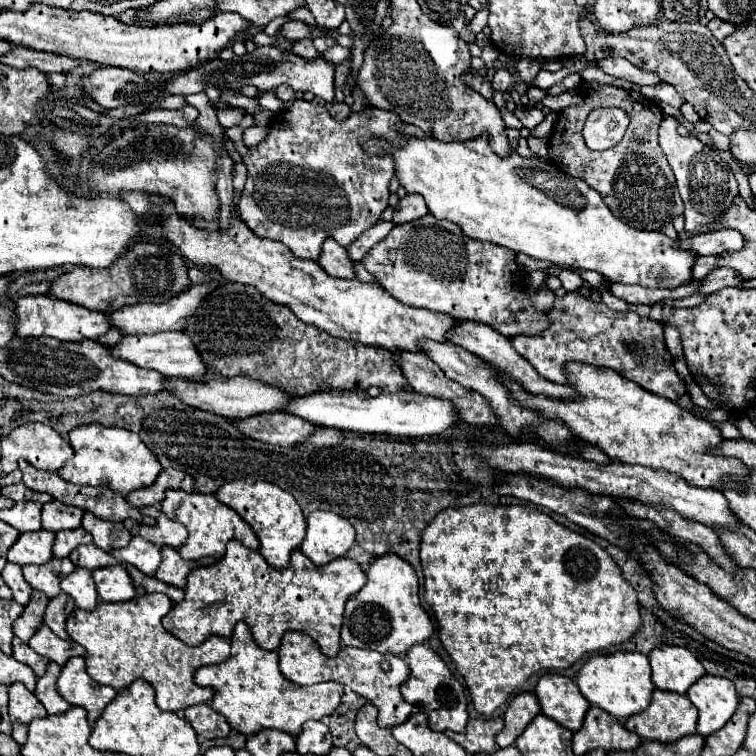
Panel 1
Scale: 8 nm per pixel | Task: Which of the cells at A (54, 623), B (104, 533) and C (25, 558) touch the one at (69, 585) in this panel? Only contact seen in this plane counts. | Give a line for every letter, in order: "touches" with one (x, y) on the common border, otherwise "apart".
A: touches (70, 596)
B: apart
C: apart

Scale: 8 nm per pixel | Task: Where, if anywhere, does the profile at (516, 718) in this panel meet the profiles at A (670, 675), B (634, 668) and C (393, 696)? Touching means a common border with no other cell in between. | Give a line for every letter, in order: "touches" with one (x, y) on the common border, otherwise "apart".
A: apart
B: apart
C: apart

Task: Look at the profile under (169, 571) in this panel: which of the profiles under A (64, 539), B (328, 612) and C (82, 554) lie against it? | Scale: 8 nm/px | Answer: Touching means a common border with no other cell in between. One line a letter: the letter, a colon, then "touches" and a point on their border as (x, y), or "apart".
A: apart
B: touches (186, 577)
C: apart

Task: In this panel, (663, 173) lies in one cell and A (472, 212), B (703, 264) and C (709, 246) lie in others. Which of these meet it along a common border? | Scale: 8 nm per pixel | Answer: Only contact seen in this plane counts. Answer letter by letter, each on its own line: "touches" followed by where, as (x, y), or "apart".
A: touches (601, 198)
B: apart
C: apart

